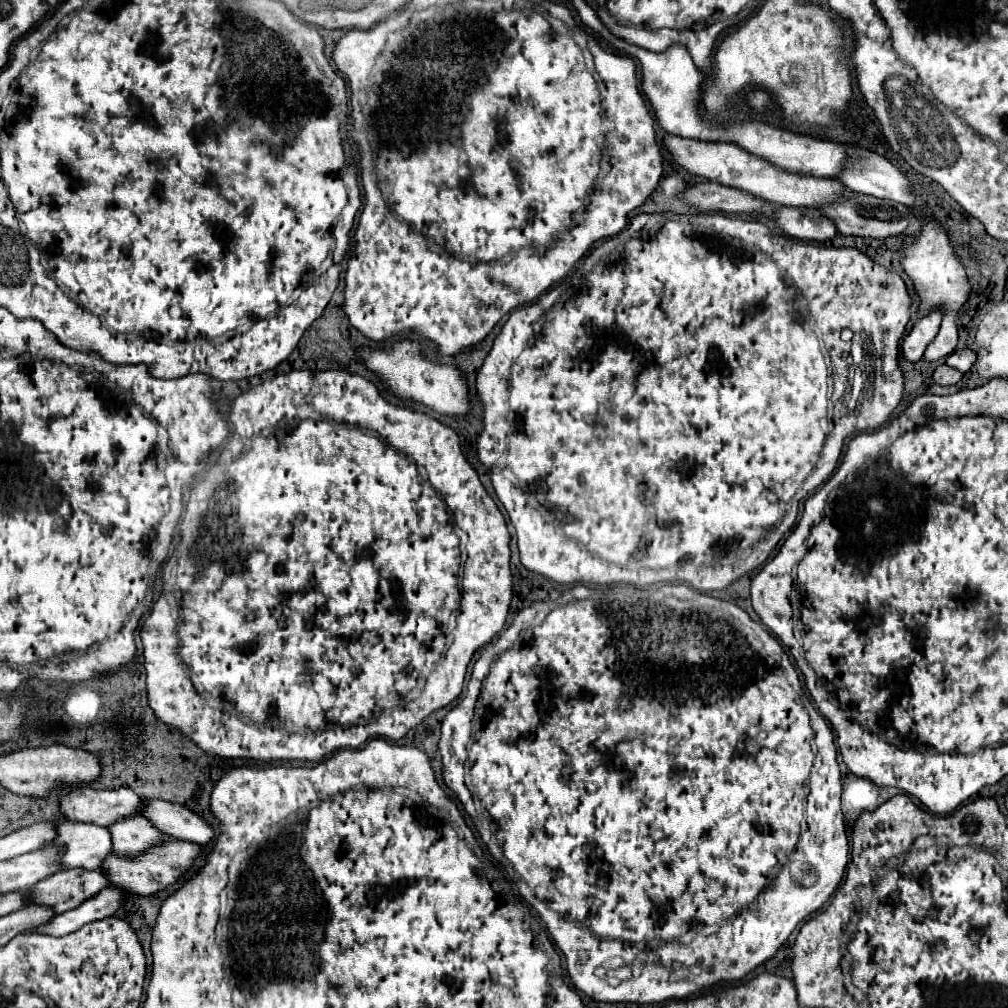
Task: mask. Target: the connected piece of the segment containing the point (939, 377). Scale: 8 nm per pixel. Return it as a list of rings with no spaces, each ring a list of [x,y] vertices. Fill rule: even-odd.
[[[942,364],[942,366],[938,366],[938,368],[934,370],[932,378],[934,378],[934,382],[936,382],[936,384],[940,384],[940,386],[950,386],[950,384],[960,382],[962,374],[960,374],[958,370],[954,370],[954,368],[950,368],[950,366]]]

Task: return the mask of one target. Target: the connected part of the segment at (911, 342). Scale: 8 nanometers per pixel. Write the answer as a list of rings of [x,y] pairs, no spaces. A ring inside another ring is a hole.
[[[932,312],[928,314],[926,318],[918,320],[912,328],[912,332],[904,338],[902,342],[902,356],[908,360],[908,362],[918,362],[926,350],[926,346],[934,340],[936,332],[938,332],[938,326],[940,326],[940,312]]]

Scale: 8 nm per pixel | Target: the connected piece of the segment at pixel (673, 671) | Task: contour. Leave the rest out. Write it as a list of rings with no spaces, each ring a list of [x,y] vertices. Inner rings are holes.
[[[682,584],[682,586],[660,586],[660,588],[646,588],[646,590],[644,590],[644,588],[634,588],[634,586],[612,586],[612,588],[600,588],[600,590],[598,590],[598,588],[586,588],[586,586],[576,586],[576,588],[572,588],[572,590],[566,590],[566,592],[564,592],[564,594],[562,594],[562,596],[560,596],[560,598],[558,598],[558,600],[546,600],[546,602],[534,602],[534,604],[532,604],[532,606],[528,606],[528,608],[524,608],[524,610],[520,610],[520,612],[518,612],[518,614],[516,614],[516,618],[514,618],[514,622],[512,622],[512,626],[510,626],[510,628],[506,628],[506,630],[504,630],[504,632],[500,632],[500,636],[498,636],[498,638],[496,638],[496,640],[492,640],[492,642],[490,642],[490,644],[486,644],[486,646],[482,646],[482,648],[480,648],[480,656],[478,656],[478,688],[468,688],[468,690],[466,690],[466,696],[464,696],[464,700],[462,700],[462,702],[460,702],[460,704],[458,704],[458,706],[456,706],[456,708],[452,708],[452,710],[450,710],[450,712],[448,712],[448,714],[446,714],[446,718],[444,718],[444,720],[442,720],[442,736],[440,736],[440,744],[438,744],[438,746],[440,746],[440,754],[442,754],[442,764],[444,764],[444,772],[442,772],[442,776],[444,776],[444,782],[446,782],[446,786],[448,786],[448,788],[450,788],[450,790],[452,790],[452,792],[454,792],[454,794],[456,794],[456,796],[458,796],[458,800],[460,800],[460,802],[462,802],[462,806],[464,806],[464,810],[466,810],[466,812],[468,812],[468,814],[470,814],[470,818],[472,818],[472,820],[474,820],[474,824],[476,824],[476,830],[478,830],[478,810],[480,810],[480,812],[482,812],[482,814],[484,814],[484,816],[486,816],[486,818],[488,818],[488,822],[490,822],[490,824],[492,824],[492,830],[494,830],[494,836],[496,836],[496,840],[498,840],[498,842],[500,842],[500,846],[502,846],[502,850],[504,850],[504,856],[506,856],[506,858],[508,858],[508,860],[510,860],[510,862],[512,862],[512,864],[514,864],[514,868],[512,868],[512,869],[513,869],[513,870],[514,870],[514,871],[515,871],[515,872],[516,872],[516,873],[517,873],[517,874],[518,874],[518,880],[520,880],[520,882],[524,882],[524,880],[526,880],[526,884],[528,884],[528,886],[530,886],[530,888],[532,888],[532,890],[534,890],[534,894],[536,894],[536,898],[538,898],[538,900],[540,900],[540,902],[542,902],[542,904],[544,904],[544,906],[546,906],[546,908],[548,908],[548,910],[552,910],[552,914],[540,914],[540,916],[542,916],[542,918],[544,918],[544,922],[546,922],[546,926],[548,926],[548,930],[550,930],[550,934],[552,934],[552,938],[554,938],[554,942],[556,942],[556,944],[558,944],[558,948],[560,948],[560,950],[562,950],[562,952],[564,952],[564,956],[566,956],[566,964],[568,964],[568,974],[570,974],[570,978],[572,978],[572,982],[574,982],[574,986],[576,986],[576,988],[578,988],[578,990],[582,990],[582,992],[584,992],[584,994],[588,994],[588,996],[590,996],[590,998],[594,998],[594,1000],[600,1000],[600,1002],[636,1002],[636,1004],[654,1004],[654,1002],[666,1002],[666,1000],[682,1000],[682,998],[688,998],[688,996],[694,996],[694,994],[698,994],[698,992],[704,992],[704,990],[714,990],[714,988],[720,988],[720,986],[722,986],[722,984],[726,984],[726,982],[734,982],[734,981],[740,981],[740,980],[742,980],[742,979],[744,979],[744,978],[745,978],[745,977],[746,977],[746,976],[747,976],[747,975],[748,975],[748,974],[750,974],[750,973],[751,973],[751,972],[753,972],[753,971],[754,971],[754,968],[756,968],[756,966],[760,966],[760,964],[762,964],[762,962],[766,962],[766,961],[767,961],[767,960],[770,960],[770,958],[772,958],[772,956],[774,956],[774,954],[776,954],[776,952],[778,952],[778,948],[780,948],[780,946],[782,946],[782,944],[784,944],[784,942],[786,942],[786,940],[788,940],[788,936],[790,936],[790,934],[792,934],[792,930],[794,930],[794,928],[796,928],[796,926],[798,926],[798,924],[800,924],[800,922],[802,922],[802,920],[804,920],[804,918],[806,918],[806,916],[810,916],[810,914],[812,914],[812,912],[816,912],[816,910],[818,910],[818,908],[822,908],[822,906],[824,906],[824,904],[826,904],[826,902],[828,902],[828,900],[830,900],[830,896],[832,896],[832,894],[834,894],[834,890],[836,890],[836,888],[838,888],[838,884],[840,884],[840,880],[842,880],[842,876],[844,876],[844,868],[846,868],[846,862],[848,862],[848,838],[846,838],[846,830],[844,830],[844,816],[843,816],[843,813],[842,813],[842,810],[840,810],[840,794],[842,794],[842,791],[843,791],[843,783],[842,783],[842,774],[840,774],[840,766],[838,766],[838,762],[836,762],[836,758],[838,758],[838,752],[836,752],[836,746],[834,746],[834,734],[832,734],[832,730],[830,730],[830,726],[828,726],[828,722],[826,722],[826,720],[824,720],[824,716],[822,716],[822,714],[820,714],[820,712],[818,712],[818,710],[817,710],[817,709],[816,709],[816,708],[815,708],[815,707],[814,707],[814,706],[813,706],[813,704],[812,704],[812,702],[811,702],[811,701],[810,701],[810,700],[809,700],[809,698],[808,698],[808,696],[807,696],[807,694],[806,694],[806,693],[805,693],[805,691],[804,691],[804,688],[803,688],[803,685],[802,685],[802,682],[801,682],[801,680],[800,680],[800,677],[799,677],[799,674],[798,674],[798,671],[797,671],[797,669],[796,669],[796,668],[795,668],[795,667],[794,667],[794,666],[792,666],[792,664],[790,664],[790,662],[788,662],[788,656],[786,656],[786,652],[784,652],[784,648],[782,648],[782,646],[780,646],[780,642],[778,642],[778,640],[776,640],[776,638],[774,638],[774,636],[770,636],[770,634],[768,634],[768,632],[766,632],[766,630],[764,630],[764,626],[762,626],[762,624],[760,624],[760,622],[754,622],[754,620],[752,620],[752,618],[750,618],[750,616],[748,616],[748,612],[744,612],[744,610],[742,610],[742,608],[738,608],[738,606],[736,606],[736,604],[732,604],[732,602],[724,602],[724,600],[718,600],[718,598],[714,598],[714,596],[708,596],[708,594],[702,594],[702,592],[698,592],[698,590],[694,590],[694,588],[690,588],[690,586],[684,586],[684,584]],[[476,702],[478,702],[478,732],[477,732],[477,733],[476,733],[476,734],[475,734],[475,735],[474,735],[474,736],[473,736],[473,737],[472,737],[472,738],[473,738],[473,739],[472,739],[472,740],[471,740],[471,742],[470,742],[470,730],[472,730],[472,718],[474,718],[474,710],[476,710]],[[720,918],[730,918],[730,920],[726,920],[726,924],[718,924],[718,922],[720,922]]]

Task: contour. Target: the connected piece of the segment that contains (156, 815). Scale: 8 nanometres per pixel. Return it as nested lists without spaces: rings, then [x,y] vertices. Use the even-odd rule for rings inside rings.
[[[146,800],[146,808],[142,808],[142,816],[154,822],[160,832],[170,838],[188,840],[194,844],[208,844],[214,836],[212,828],[186,806],[164,802],[164,800]]]

